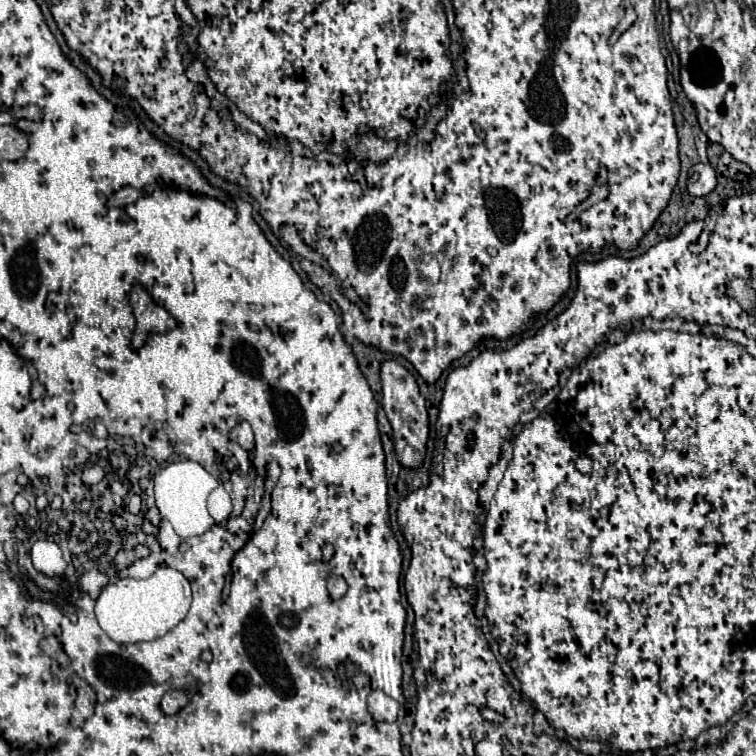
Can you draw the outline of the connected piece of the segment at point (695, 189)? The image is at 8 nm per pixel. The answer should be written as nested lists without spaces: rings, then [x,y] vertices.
[[[694,164],[688,172],[688,192],[692,196],[706,196],[716,188],[716,172],[710,164]]]

